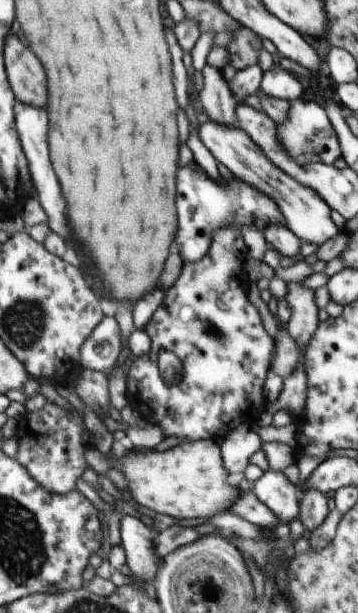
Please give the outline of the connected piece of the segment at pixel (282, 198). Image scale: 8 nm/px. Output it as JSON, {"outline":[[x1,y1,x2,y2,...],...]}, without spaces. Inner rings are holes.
{"outline":[[210,121,200,124,197,131,200,142,212,154,216,163,222,163,240,182,268,196,276,203,277,209,281,212,284,226,293,232,302,244,320,246,338,235,338,229,330,219,331,208,329,205,312,188,297,183,292,176,281,171,249,139,244,131,237,127,222,126]]}

